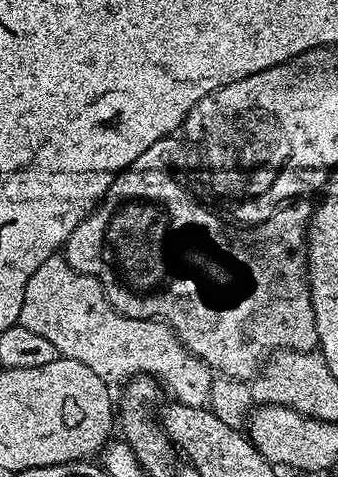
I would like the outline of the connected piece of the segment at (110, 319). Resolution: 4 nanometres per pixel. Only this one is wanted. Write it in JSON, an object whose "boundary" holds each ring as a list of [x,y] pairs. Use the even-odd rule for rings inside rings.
{"boundary":[[[61,254],[51,256],[34,271],[26,285],[26,295],[22,303],[22,311],[19,313],[18,323],[28,331],[37,332],[42,338],[47,339],[55,346],[57,354],[69,357],[78,363],[86,363],[90,371],[94,371],[109,383],[124,383],[133,375],[147,375],[155,377],[166,390],[173,402],[186,407],[205,407],[211,399],[211,387],[214,380],[214,371],[205,361],[198,359],[178,339],[178,335],[169,325],[163,321],[147,321],[146,319],[134,319],[121,313],[117,313],[111,307],[104,307],[100,313],[100,301],[102,305],[102,290],[97,281],[88,279],[82,282],[82,274],[69,269],[68,260]]]}

